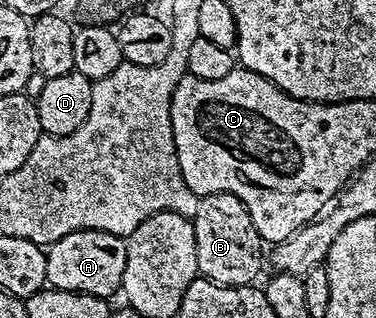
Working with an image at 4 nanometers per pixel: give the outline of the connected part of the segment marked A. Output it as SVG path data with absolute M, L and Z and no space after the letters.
M77 231L49 244L46 253L46 282L55 291L71 291L109 300L122 289L126 264L126 239L107 231Z

